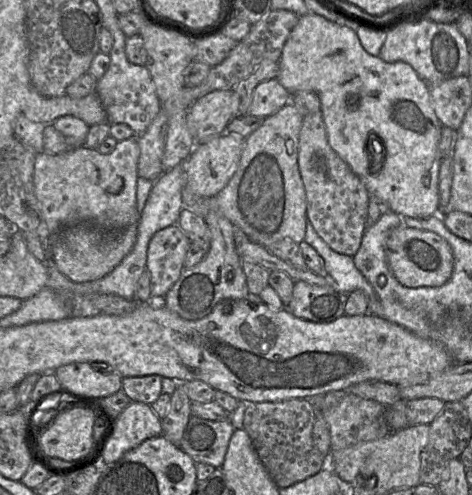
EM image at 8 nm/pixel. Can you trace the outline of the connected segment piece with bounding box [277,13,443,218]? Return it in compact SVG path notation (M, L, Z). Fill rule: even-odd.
M306 14L299 17L296 26L283 47L279 60L280 72L277 80L289 92L314 91L319 96L320 111L330 147L350 167L352 172L359 177L364 184L369 196L378 198L389 210L403 217L429 218L439 213L438 180L441 158L439 154L439 141L441 137L442 124L438 120L431 103L430 86L417 74L417 72L405 62L388 63L380 57L372 56L362 47L360 40L352 29L331 22L324 17L315 14ZM370 159L376 165L370 167Z

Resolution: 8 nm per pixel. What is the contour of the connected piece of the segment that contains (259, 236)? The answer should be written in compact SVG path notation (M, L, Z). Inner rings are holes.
M292 103L266 117L262 125L244 139L238 167L226 186L212 197L200 197L183 187L183 208L202 218L209 211L217 210L251 241L264 247L283 239L302 242L307 222L306 193L298 167L303 118Z

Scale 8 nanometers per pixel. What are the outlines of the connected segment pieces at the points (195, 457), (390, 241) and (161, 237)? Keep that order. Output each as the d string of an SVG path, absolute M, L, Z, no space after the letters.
M191 416L180 447L196 464L221 468L234 430L228 418L212 421Z
M397 227L386 241L387 264L394 277L409 288L439 287L450 278L453 255L449 244L439 235L424 230Z
M178 224L159 230L149 241L146 269L150 272L152 304L164 305L165 295L184 270L190 244Z

